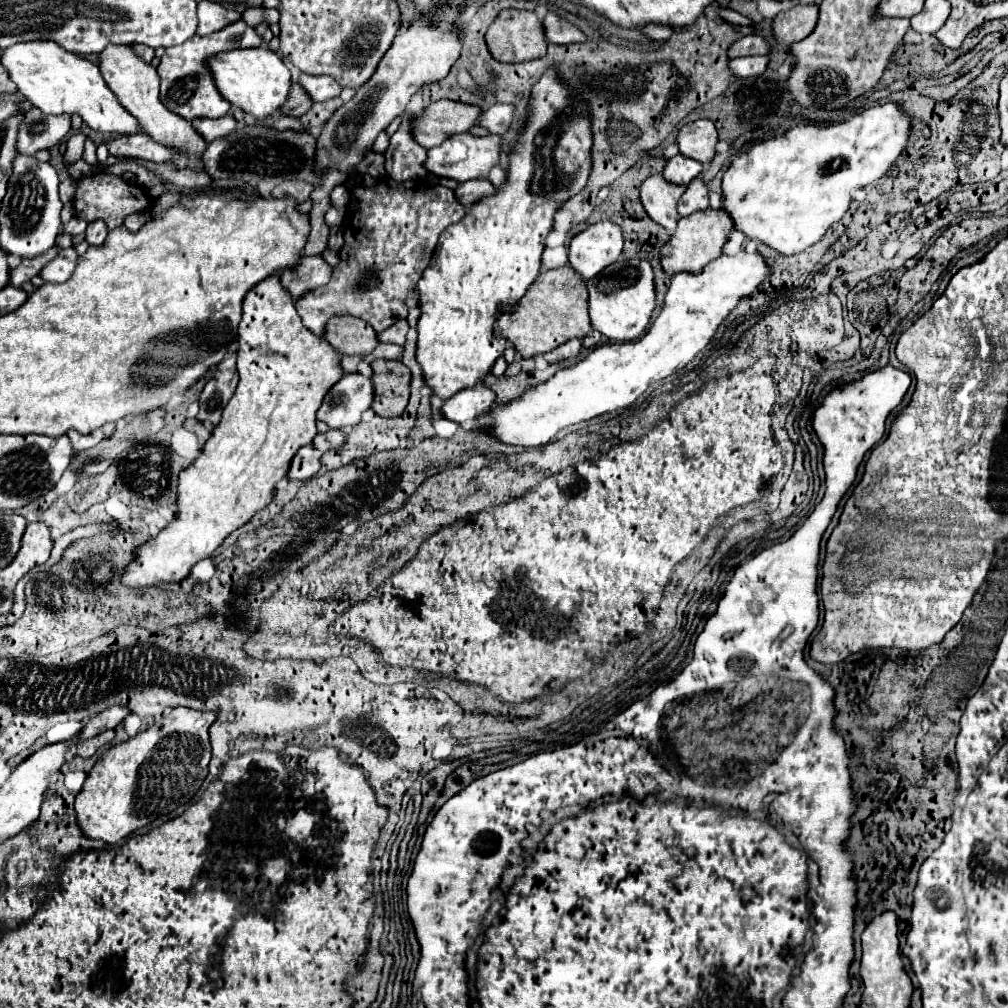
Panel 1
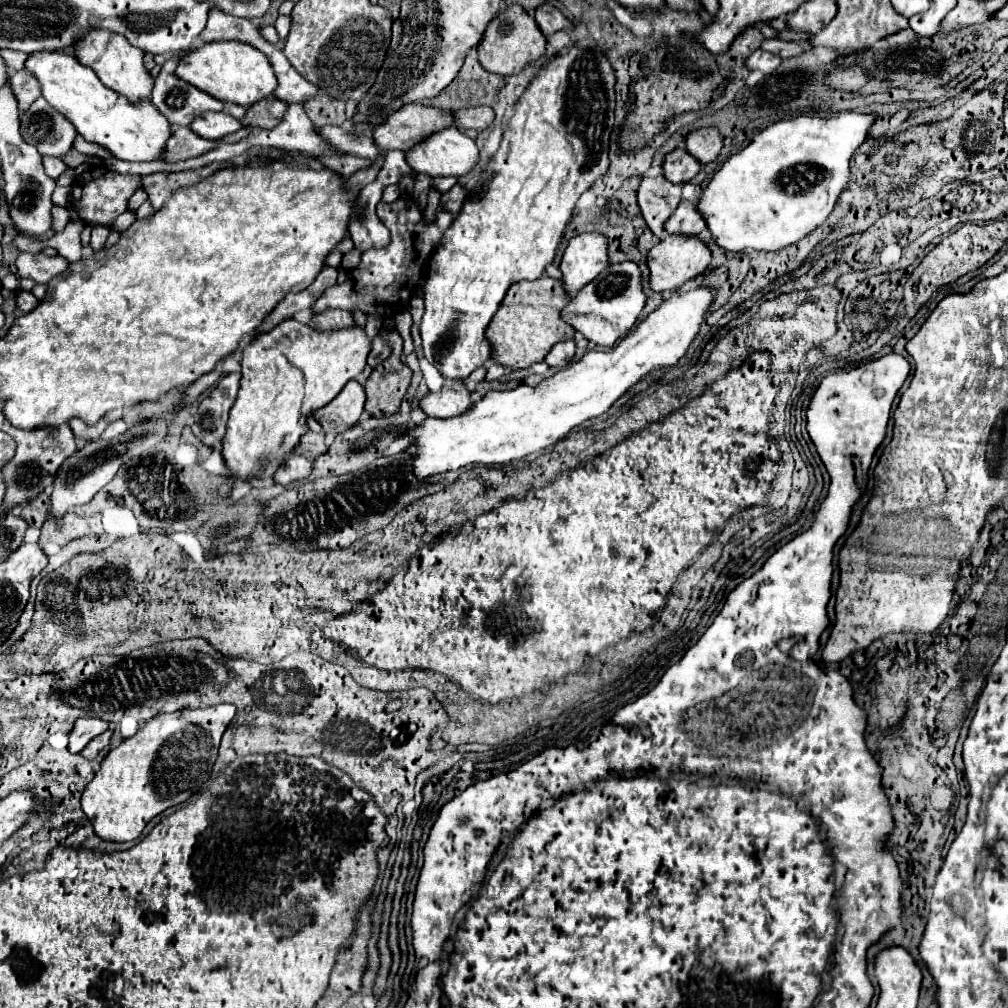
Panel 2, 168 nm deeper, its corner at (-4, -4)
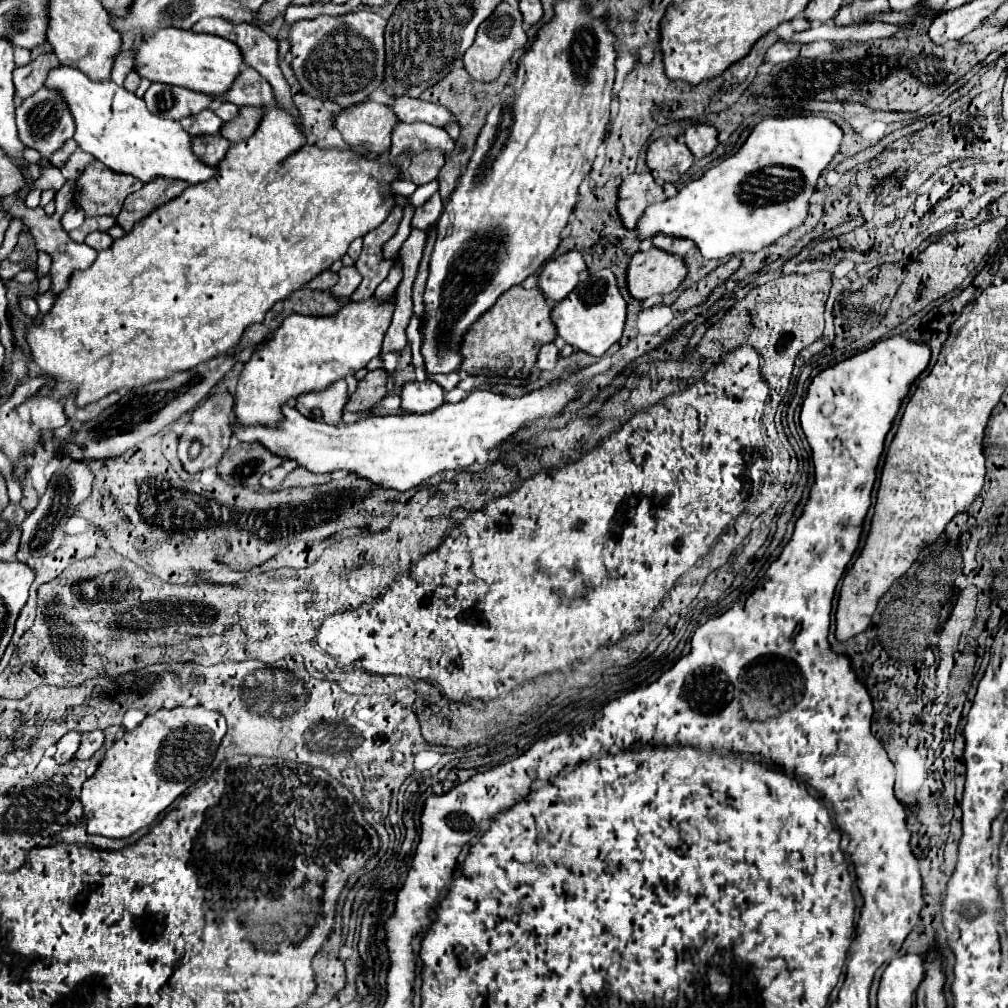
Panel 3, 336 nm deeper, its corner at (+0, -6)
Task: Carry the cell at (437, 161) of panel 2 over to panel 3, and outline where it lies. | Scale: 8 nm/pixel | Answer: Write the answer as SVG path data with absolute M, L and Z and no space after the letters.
M400 121L392 129L390 155L394 159L398 159L398 155L404 149L408 149L408 153L412 157L412 155L418 155L420 151L424 151L426 147L434 147L444 153L450 153L454 149L454 139L450 139L450 135L444 129L432 127L428 123L402 123Z

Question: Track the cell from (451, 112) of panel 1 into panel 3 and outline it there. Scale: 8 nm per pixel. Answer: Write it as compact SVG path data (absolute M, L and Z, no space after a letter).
M364 101L344 107L334 117L334 127L342 133L346 145L364 145L372 153L390 149L390 133L398 123L392 109L384 103Z

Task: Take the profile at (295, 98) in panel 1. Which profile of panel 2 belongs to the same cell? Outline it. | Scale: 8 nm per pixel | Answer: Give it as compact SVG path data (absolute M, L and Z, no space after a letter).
M268 99L268 101L260 101L260 105L252 105L252 109L248 109L246 117L242 119L242 125L250 125L250 127L260 127L260 129L272 129L274 125L278 125L284 117L288 109L288 103L284 103L282 99Z

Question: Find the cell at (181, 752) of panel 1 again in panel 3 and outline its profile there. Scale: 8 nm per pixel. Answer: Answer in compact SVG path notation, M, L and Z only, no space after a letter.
M198 705L198 707L176 707L176 709L172 709L172 711L168 711L168 709L158 709L158 711L148 713L148 715L144 717L144 721L142 721L136 729L126 731L124 737L118 739L118 741L106 751L106 755L104 755L98 771L96 771L90 779L86 779L86 783L84 783L84 787L82 787L82 805L84 805L84 817L86 817L86 821L88 821L88 833L102 835L102 837L110 837L110 839L122 839L122 837L128 837L128 835L132 835L134 831L138 831L138 829L142 829L142 827L148 827L176 797L180 797L190 785L194 785L198 779L204 777L208 765L212 763L212 759L214 759L214 755L216 755L216 749L218 749L224 733L226 733L226 719L224 719L218 711L208 711L208 709L204 709L204 707L200 707L200 705Z

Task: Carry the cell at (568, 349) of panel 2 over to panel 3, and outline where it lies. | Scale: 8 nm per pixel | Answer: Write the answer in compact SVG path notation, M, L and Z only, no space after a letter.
M546 343L540 347L540 353L538 353L538 361L536 365L544 371L544 369L554 369L556 367L556 361L558 361L558 349L554 347L554 343Z

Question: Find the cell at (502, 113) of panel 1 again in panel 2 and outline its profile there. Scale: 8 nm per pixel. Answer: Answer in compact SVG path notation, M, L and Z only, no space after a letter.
M472 107L466 111L456 111L456 127L458 129L476 129L484 131L494 123L492 107Z

